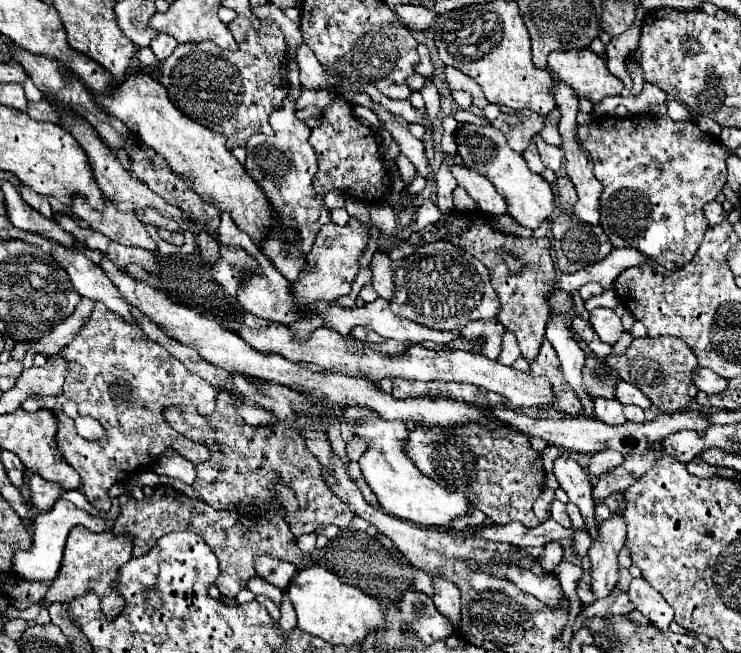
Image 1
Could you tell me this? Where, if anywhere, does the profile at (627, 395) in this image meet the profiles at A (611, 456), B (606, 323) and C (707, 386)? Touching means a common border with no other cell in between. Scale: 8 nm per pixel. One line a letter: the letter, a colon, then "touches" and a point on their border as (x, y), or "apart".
A: apart
B: apart
C: apart

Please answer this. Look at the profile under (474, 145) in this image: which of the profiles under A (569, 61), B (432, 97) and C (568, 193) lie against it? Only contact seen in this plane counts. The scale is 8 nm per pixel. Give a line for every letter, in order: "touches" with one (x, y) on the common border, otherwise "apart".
A: apart
B: apart
C: touches (556, 201)

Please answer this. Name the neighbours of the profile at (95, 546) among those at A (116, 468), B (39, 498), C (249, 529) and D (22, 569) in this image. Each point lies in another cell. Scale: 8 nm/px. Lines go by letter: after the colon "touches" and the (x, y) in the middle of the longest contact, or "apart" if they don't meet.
A: apart
B: apart
C: touches (125, 536)
D: touches (65, 543)

